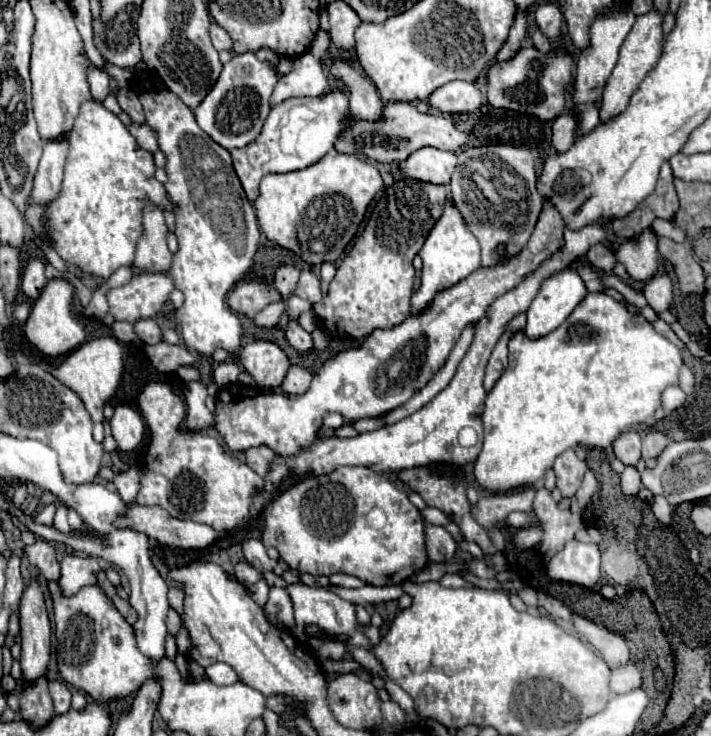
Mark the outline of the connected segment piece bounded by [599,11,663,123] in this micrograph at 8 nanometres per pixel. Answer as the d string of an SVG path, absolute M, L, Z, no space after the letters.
M649 11L647 15L639 15L636 18L635 25L631 29L631 33L627 35L625 43L621 45L621 53L619 53L619 61L613 69L611 79L605 85L603 91L603 99L601 99L601 111L599 111L599 119L601 123L617 117L619 113L625 111L631 95L637 91L637 87L641 85L641 81L645 79L645 75L655 67L659 55L661 55L661 47L663 47L663 31L661 31L661 21L663 17L657 11Z

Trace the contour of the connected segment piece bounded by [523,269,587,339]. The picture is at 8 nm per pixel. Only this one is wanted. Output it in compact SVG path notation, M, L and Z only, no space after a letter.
M567 269L549 277L527 309L525 335L529 339L537 339L551 333L569 317L585 295L585 283L575 271Z

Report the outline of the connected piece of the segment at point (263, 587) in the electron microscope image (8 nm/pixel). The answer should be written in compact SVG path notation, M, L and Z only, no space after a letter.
M259 579L249 591L251 591L253 601L263 607L263 603L267 601L267 595L269 595L269 585L267 585L267 581L265 581L265 579Z

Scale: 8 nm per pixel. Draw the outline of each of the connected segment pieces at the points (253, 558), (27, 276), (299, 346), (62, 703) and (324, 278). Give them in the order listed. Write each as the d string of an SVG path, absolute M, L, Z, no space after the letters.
M247 539L243 543L243 555L245 555L245 561L251 567L255 567L257 571L261 571L261 573L271 571L277 565L277 561L273 561L273 559L267 557L265 547L263 547L263 543L259 539Z
M33 259L25 265L23 269L23 279L21 279L21 289L27 297L37 299L47 285L47 279L43 275L43 263L39 259Z
M291 319L291 321L287 323L285 335L287 335L287 341L291 343L293 349L297 349L297 351L309 351L309 349L313 349L311 335L309 335L295 319Z
M49 681L49 693L53 697L53 705L55 705L57 715L63 715L71 709L71 691L65 683Z
M323 263L321 265L321 291L325 295L328 292L329 283L335 277L335 265L333 263Z

